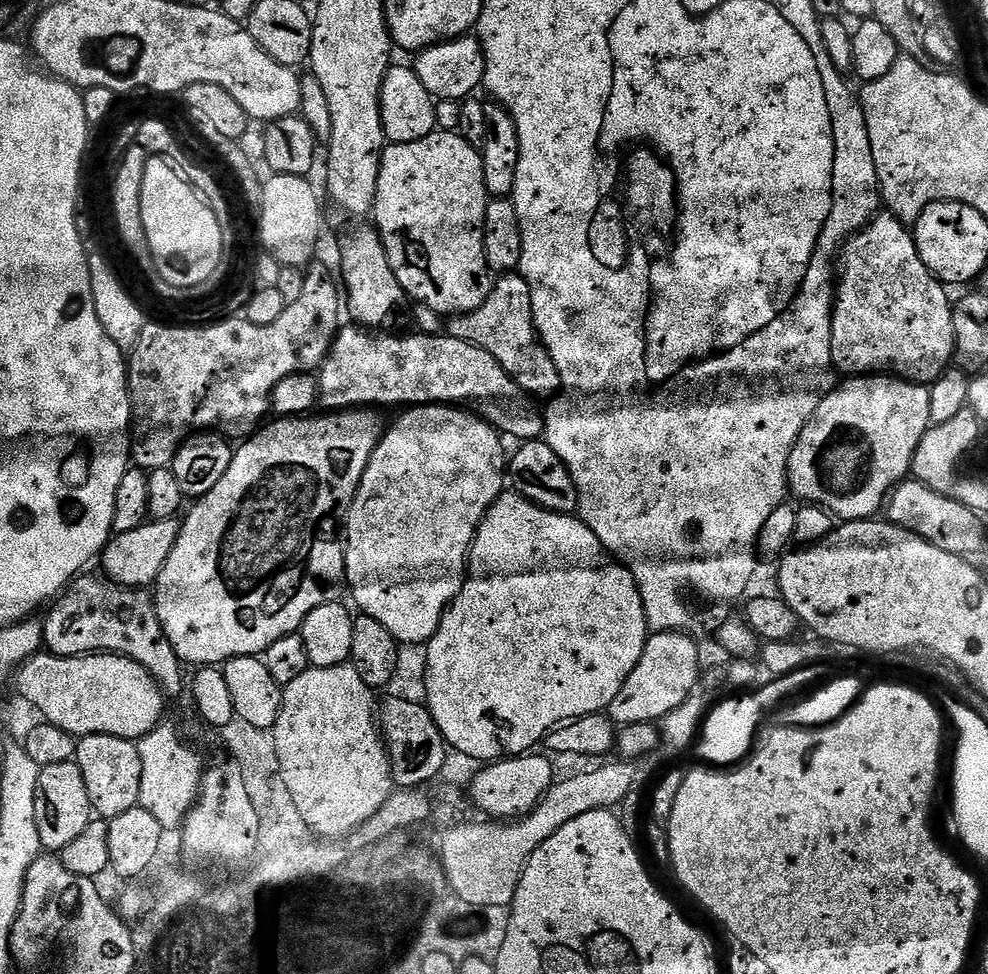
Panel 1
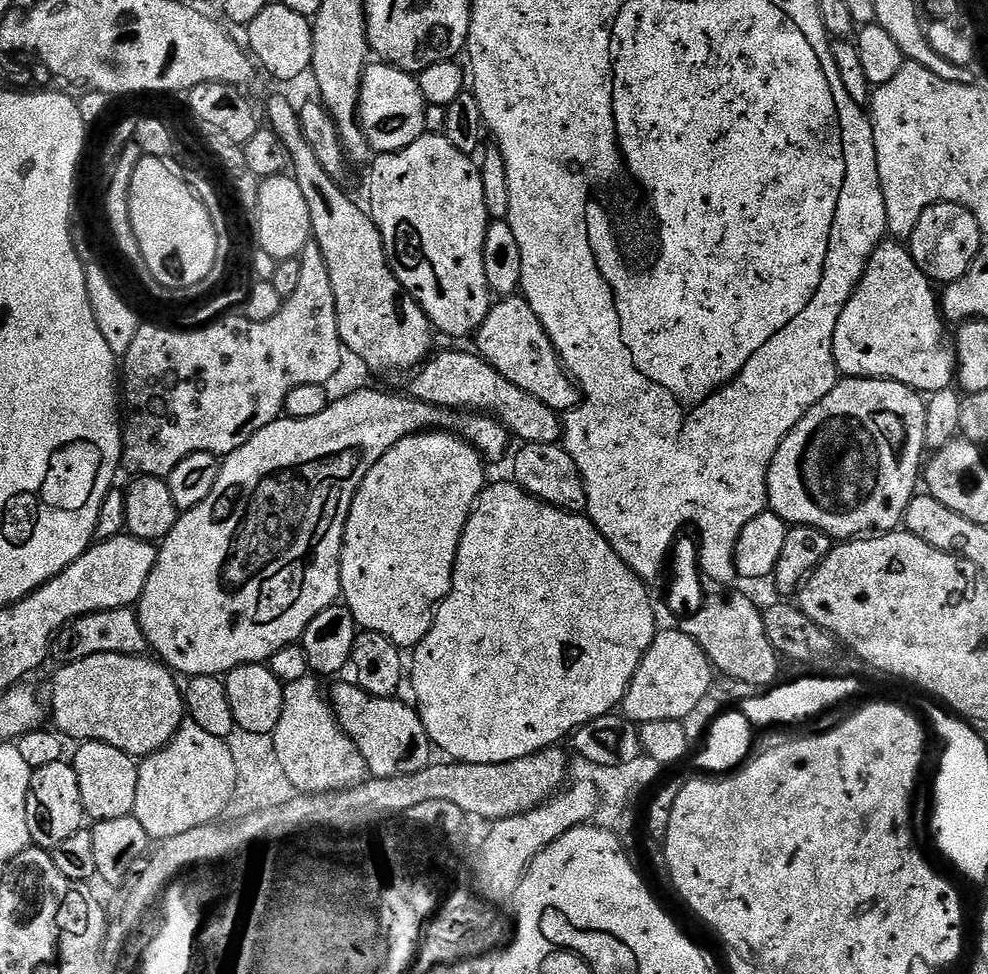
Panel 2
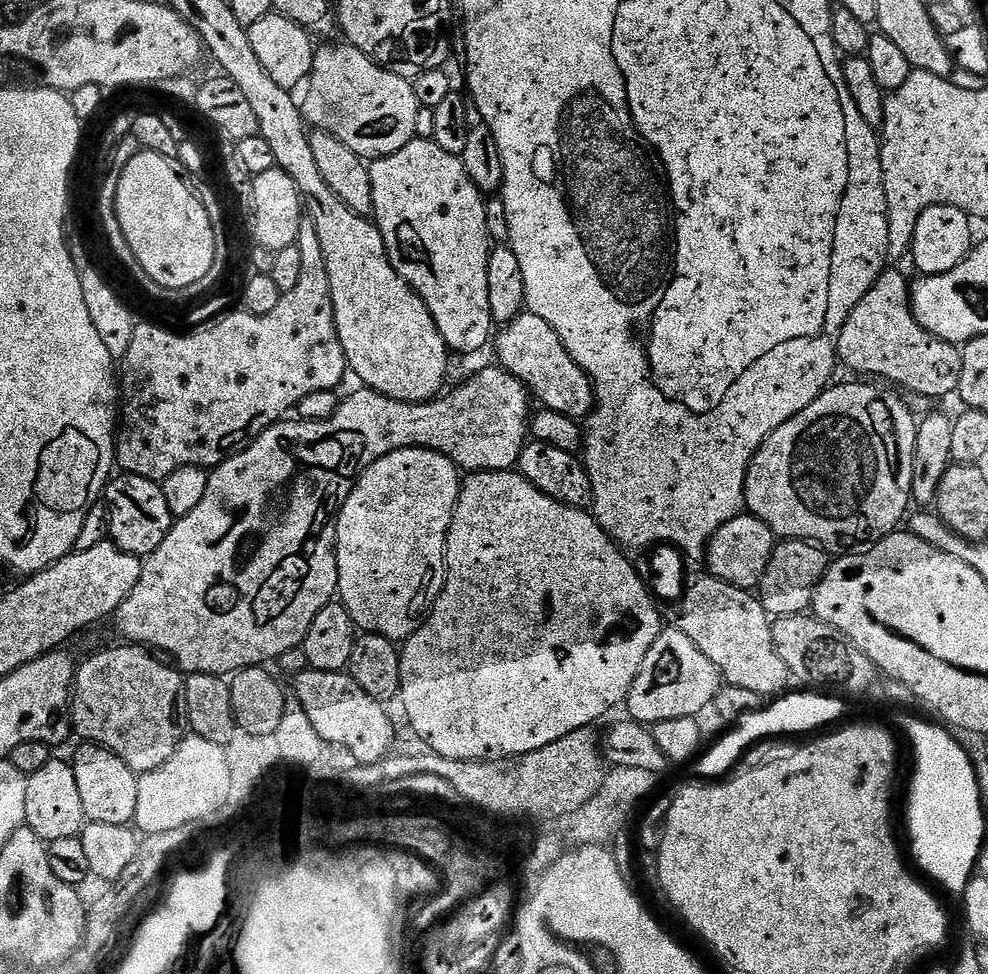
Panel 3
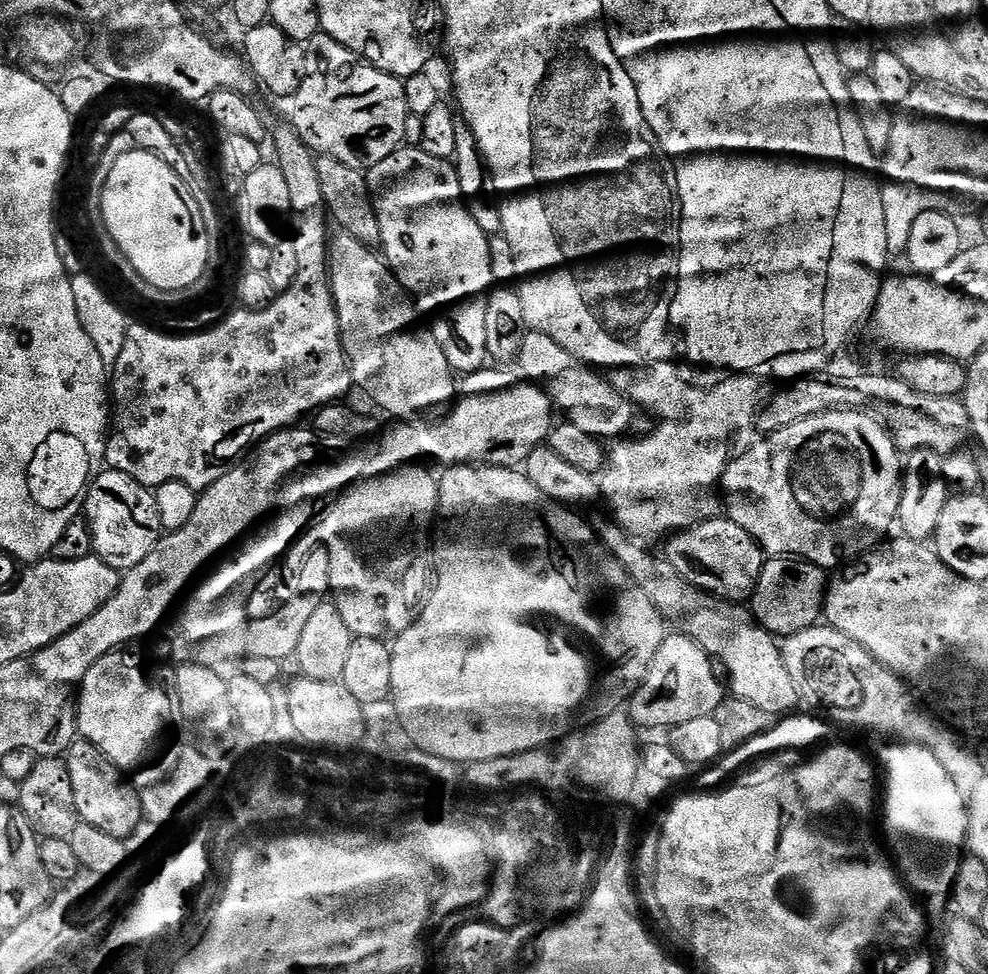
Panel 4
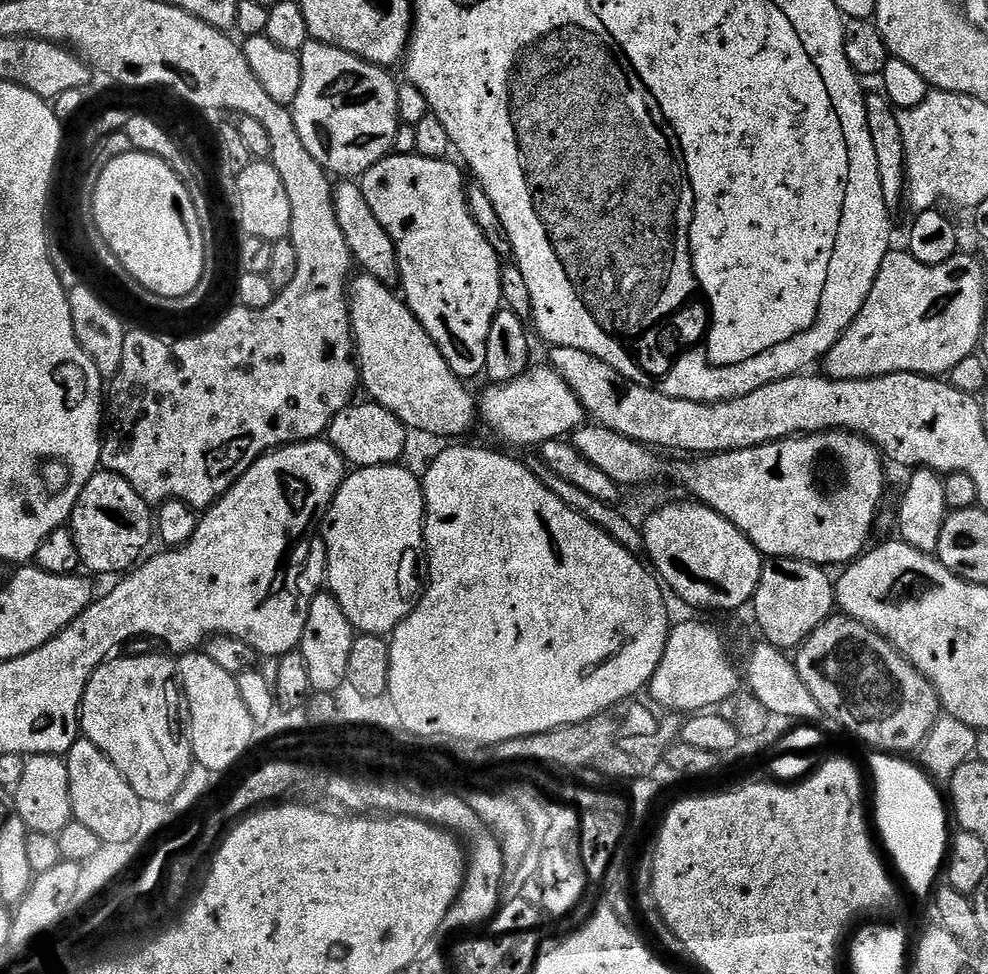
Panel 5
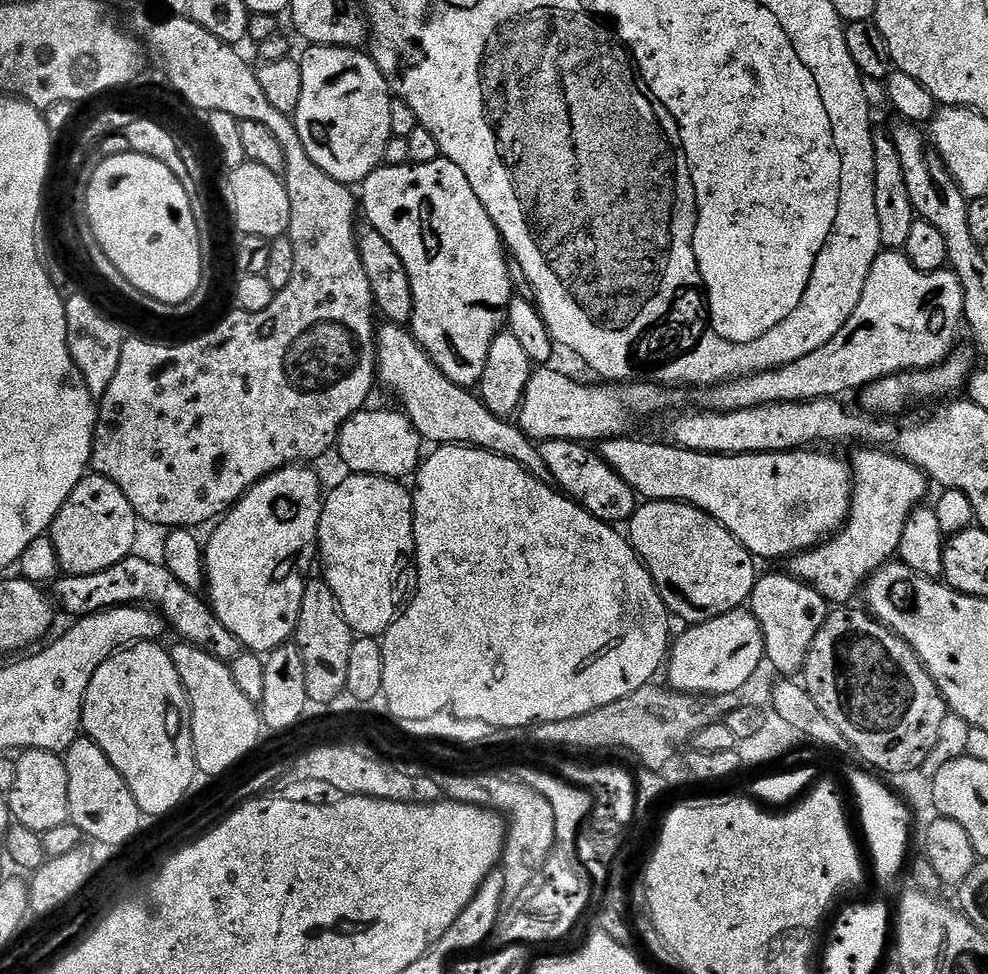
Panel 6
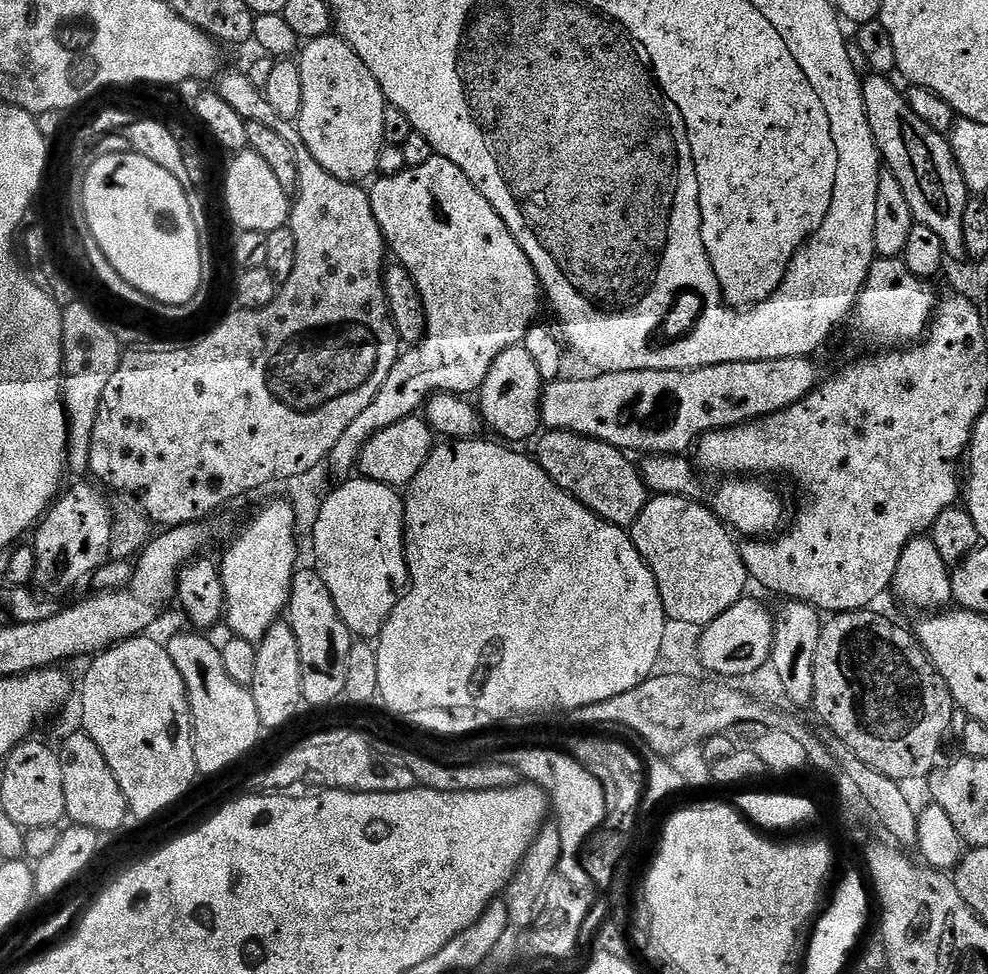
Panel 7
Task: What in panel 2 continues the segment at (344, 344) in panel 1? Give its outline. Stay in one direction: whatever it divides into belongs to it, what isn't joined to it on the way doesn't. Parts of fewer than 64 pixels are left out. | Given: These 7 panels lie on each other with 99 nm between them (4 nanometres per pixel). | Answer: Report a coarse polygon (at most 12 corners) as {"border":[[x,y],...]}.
{"border":[[437,351],[417,400],[475,410],[524,444],[560,444],[561,417],[475,351]]}

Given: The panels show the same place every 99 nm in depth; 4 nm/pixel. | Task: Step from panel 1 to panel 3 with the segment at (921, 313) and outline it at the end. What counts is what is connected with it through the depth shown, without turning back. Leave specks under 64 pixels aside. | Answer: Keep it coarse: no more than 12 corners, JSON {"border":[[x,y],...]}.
{"border":[[885,270],[840,331],[841,365],[916,396],[959,393],[961,349]]}

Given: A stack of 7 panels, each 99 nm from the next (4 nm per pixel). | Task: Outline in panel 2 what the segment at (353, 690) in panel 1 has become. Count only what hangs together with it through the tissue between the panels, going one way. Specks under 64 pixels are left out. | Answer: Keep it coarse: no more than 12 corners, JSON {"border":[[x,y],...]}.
{"border":[[310,674],[284,685],[271,735],[297,792],[369,775]]}

